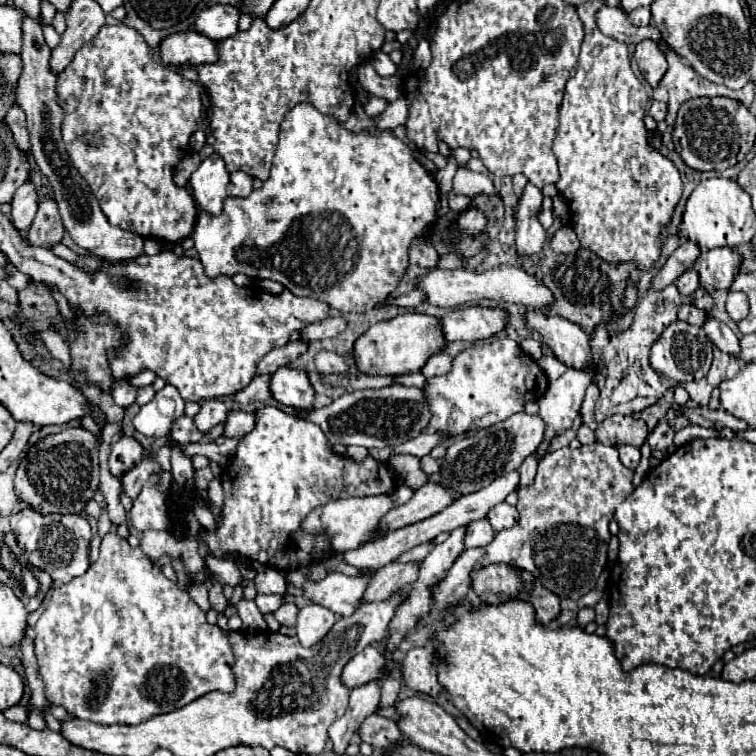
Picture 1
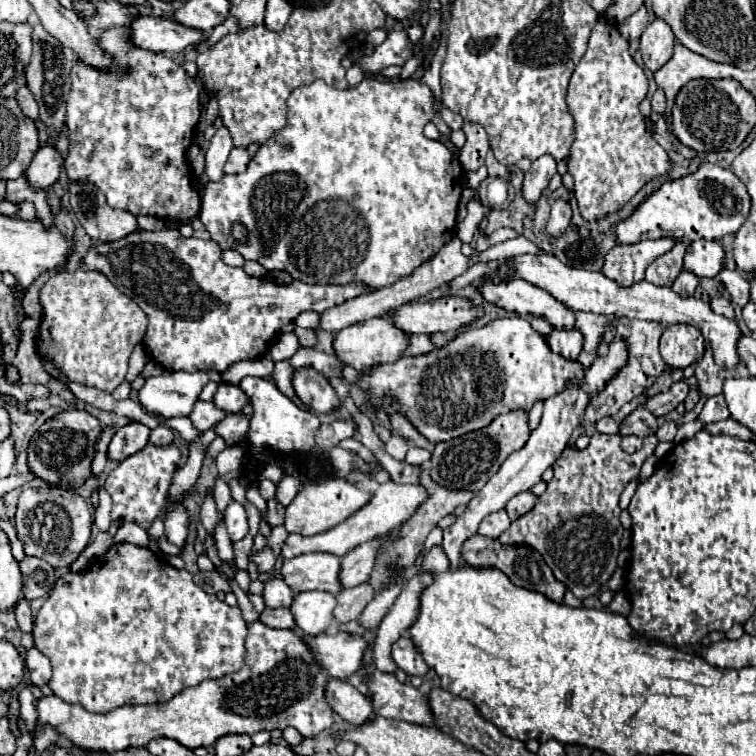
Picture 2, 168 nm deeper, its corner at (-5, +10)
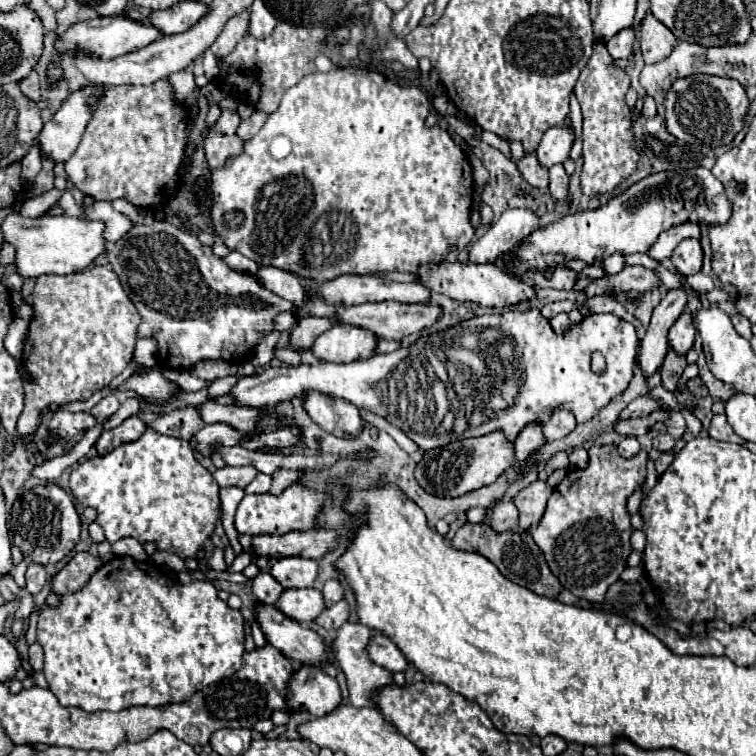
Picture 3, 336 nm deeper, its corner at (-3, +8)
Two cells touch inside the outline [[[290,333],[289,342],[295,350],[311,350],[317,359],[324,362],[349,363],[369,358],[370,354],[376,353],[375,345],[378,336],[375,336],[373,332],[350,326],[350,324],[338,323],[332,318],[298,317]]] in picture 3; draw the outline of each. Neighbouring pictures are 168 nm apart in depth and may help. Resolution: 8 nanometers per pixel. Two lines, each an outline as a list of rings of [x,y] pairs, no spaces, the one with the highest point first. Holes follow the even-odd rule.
[[[298,317],[297,323],[290,331],[289,342],[297,351],[310,350],[320,334],[333,327],[335,322],[332,318]]]
[[[335,322],[320,334],[310,350],[320,361],[349,363],[376,353],[377,338],[373,332]]]

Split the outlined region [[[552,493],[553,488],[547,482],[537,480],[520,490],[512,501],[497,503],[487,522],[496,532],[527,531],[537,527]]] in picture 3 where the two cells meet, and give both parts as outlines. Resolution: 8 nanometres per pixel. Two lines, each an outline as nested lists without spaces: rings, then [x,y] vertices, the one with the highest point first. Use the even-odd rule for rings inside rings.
[[[537,480],[529,484],[527,488],[520,490],[512,499],[512,502],[519,509],[518,526],[520,531],[527,531],[541,523],[548,498],[552,493],[553,488],[548,486],[547,482]]]
[[[512,501],[499,502],[492,508],[491,516],[489,516],[487,522],[496,532],[520,531],[518,526],[519,509]]]

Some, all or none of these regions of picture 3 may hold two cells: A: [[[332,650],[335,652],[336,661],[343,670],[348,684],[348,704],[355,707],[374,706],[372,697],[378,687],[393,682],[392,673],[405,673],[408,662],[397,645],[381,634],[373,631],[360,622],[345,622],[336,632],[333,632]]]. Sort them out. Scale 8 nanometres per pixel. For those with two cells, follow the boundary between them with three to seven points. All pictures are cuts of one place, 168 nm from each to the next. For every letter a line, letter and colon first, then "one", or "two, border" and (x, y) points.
A: two, border (373, 631), (365, 646), (365, 653), (371, 661), (392, 672)

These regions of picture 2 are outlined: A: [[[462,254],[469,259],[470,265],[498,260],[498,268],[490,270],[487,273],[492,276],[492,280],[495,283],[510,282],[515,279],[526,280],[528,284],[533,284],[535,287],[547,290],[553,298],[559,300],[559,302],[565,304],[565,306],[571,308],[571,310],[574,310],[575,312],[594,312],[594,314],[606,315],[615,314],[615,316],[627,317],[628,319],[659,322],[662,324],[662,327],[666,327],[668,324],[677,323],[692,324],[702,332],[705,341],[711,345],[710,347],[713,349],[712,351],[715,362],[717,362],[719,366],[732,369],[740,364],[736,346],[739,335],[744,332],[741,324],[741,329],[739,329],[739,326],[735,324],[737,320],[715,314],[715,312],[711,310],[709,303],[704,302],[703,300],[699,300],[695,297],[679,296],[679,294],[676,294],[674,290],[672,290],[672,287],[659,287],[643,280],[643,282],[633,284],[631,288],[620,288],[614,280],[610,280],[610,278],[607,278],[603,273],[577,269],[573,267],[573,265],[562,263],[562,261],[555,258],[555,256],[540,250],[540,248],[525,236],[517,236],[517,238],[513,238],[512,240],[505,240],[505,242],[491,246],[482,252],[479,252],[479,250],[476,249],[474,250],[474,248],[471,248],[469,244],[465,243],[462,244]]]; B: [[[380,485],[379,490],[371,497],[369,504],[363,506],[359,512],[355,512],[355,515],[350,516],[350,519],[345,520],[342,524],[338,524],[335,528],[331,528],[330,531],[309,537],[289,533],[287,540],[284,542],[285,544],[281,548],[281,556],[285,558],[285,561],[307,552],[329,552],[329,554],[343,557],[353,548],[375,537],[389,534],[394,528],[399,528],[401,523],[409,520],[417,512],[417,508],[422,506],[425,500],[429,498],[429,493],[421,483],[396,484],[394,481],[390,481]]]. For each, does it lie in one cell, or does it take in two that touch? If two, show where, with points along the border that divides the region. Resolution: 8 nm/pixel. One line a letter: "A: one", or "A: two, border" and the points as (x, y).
A: two, border (544, 252), (510, 255), (498, 261)
B: one

